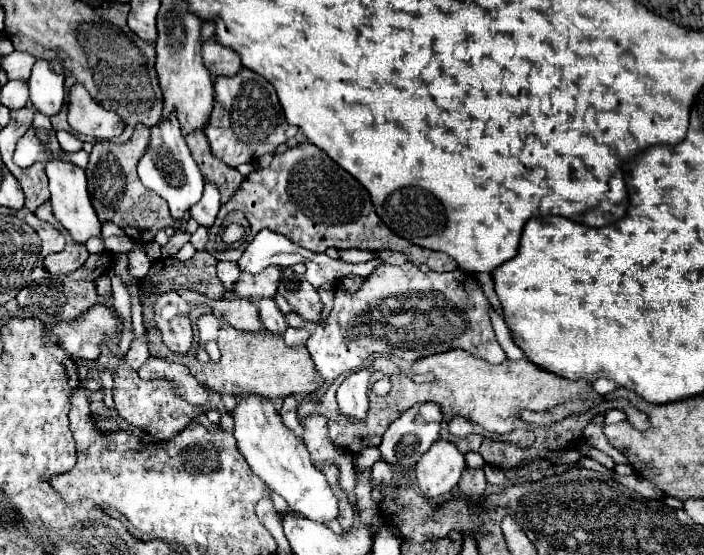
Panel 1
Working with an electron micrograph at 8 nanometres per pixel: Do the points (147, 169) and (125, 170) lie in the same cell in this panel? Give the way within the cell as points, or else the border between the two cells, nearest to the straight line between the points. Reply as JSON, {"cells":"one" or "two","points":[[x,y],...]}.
{"cells":"two","points":[[149,142],[145,153],[142,153],[141,159],[138,159],[137,174],[141,182],[149,190],[154,190],[159,195]]}

